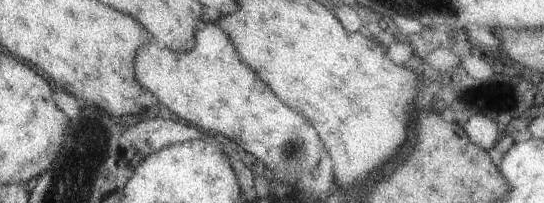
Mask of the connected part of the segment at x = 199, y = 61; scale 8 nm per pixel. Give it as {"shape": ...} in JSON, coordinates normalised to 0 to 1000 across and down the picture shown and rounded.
{"shape":[[[369,118],[357,153],[357,227],[342,256],[320,256],[283,207],[274,187],[256,256],[248,256],[246,384],[256,429],[278,463],[305,542],[320,571],[357,611],[373,635],[375,655],[399,655],[428,695],[450,749],[465,759],[472,788],[498,808],[509,867],[517,857],[524,887],[517,906],[542,906],[553,867],[568,867],[583,818],[586,778],[586,680],[572,611],[553,581],[546,552],[520,522],[491,424],[450,325],[436,296],[428,227],[421,217],[417,177],[406,158],[403,128]]]}

